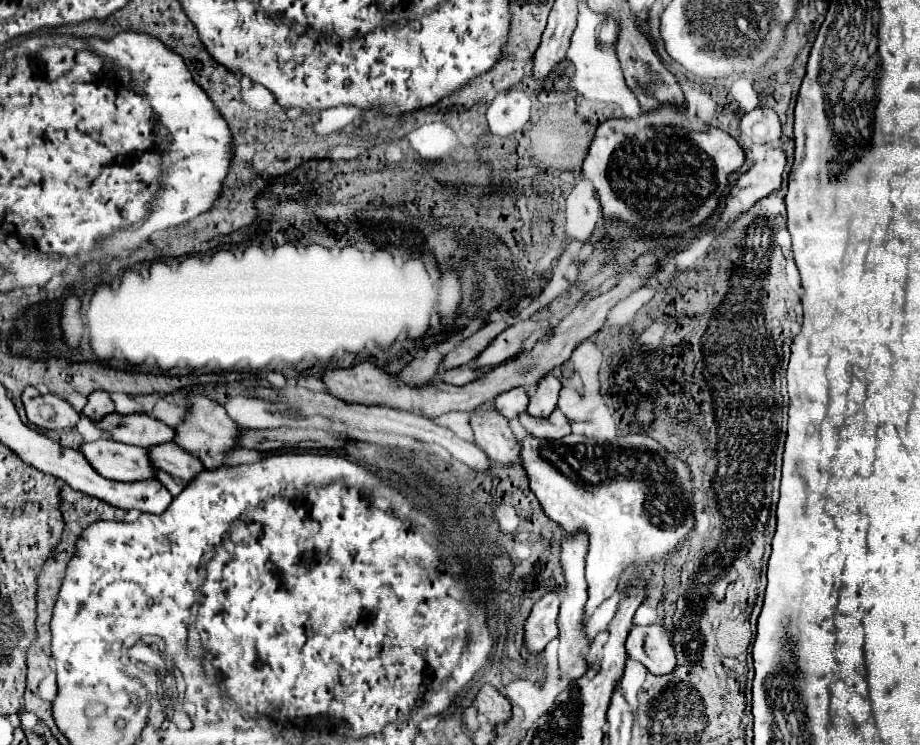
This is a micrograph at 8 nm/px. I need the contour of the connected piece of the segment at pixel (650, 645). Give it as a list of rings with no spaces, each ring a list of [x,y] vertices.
[[[661,624],[633,626],[627,636],[627,654],[645,664],[651,674],[669,674],[677,666],[673,640]]]

